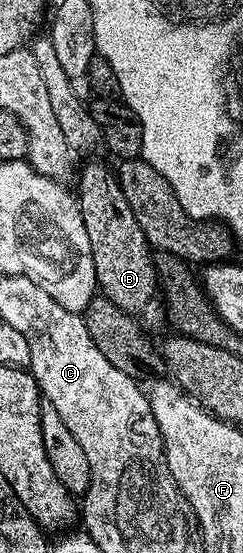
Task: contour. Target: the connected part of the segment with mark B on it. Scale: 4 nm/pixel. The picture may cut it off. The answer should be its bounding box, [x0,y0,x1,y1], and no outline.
[77,162,165,332]

